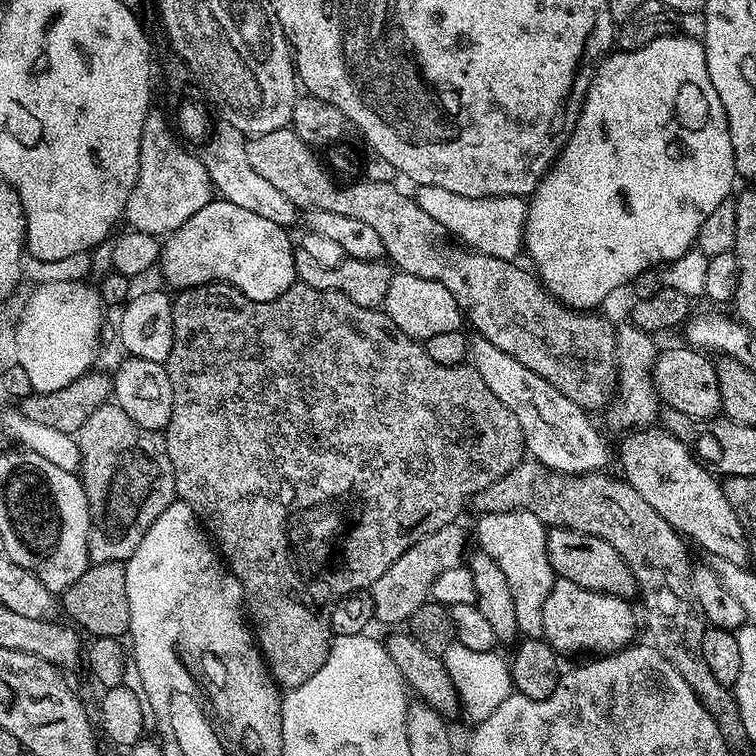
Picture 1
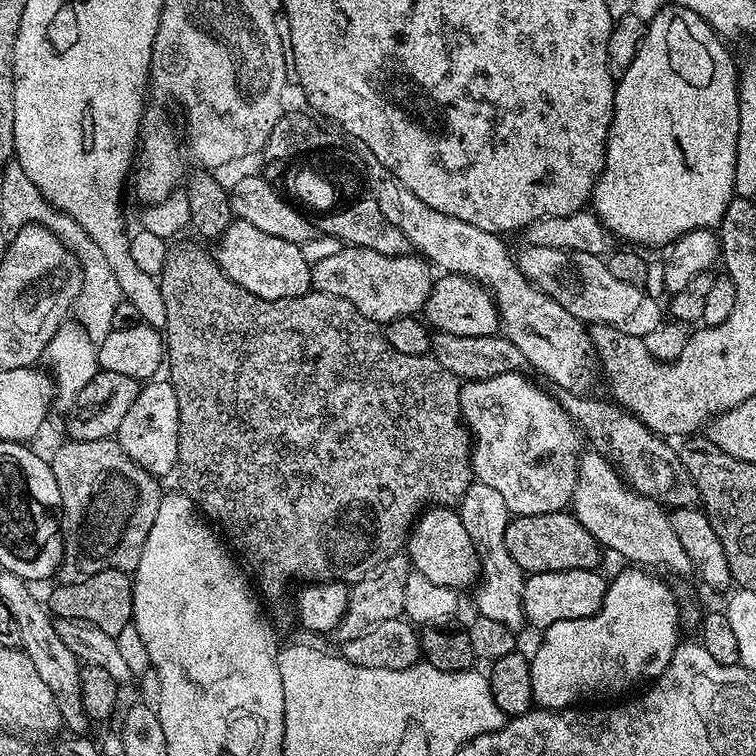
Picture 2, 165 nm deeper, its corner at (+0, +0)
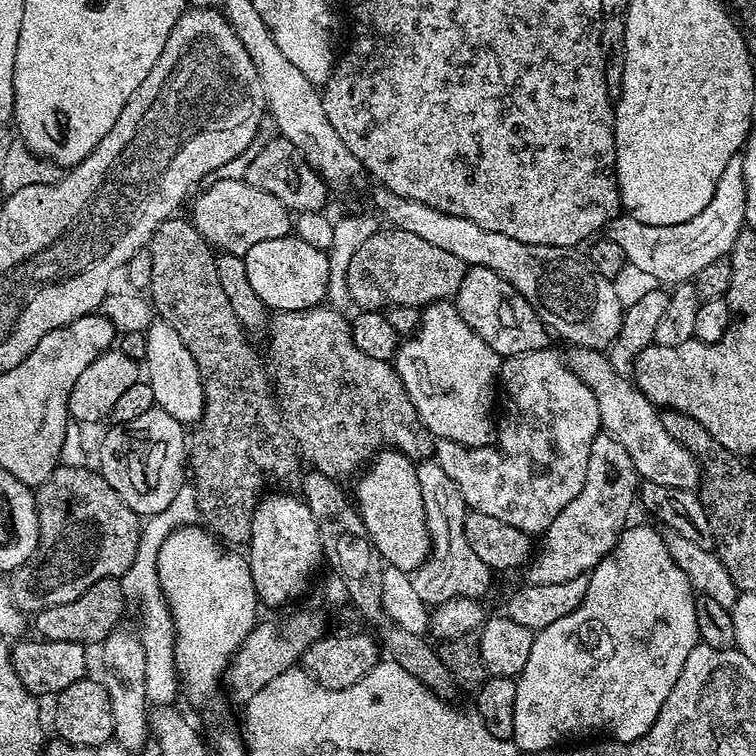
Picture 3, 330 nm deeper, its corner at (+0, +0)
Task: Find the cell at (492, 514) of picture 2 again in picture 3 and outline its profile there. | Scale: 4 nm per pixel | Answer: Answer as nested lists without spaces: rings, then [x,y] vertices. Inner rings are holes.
[[[438,466],[431,467],[418,471],[418,482],[424,488],[424,512],[428,515],[429,521],[435,522],[432,532],[432,550],[422,567],[411,573],[414,590],[417,591],[418,598],[422,598],[422,602],[429,606],[445,604],[463,596],[483,597],[483,592],[492,584],[493,569],[488,568],[486,562],[482,562],[482,558],[478,558],[478,554],[474,554],[474,550],[470,550],[470,542],[466,542],[464,533],[466,505],[458,486],[452,481],[450,474],[446,474]]]

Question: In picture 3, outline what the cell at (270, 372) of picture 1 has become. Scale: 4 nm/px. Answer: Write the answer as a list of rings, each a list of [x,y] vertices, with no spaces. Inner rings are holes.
[[[177,214],[170,220],[163,220],[158,226],[158,230],[154,230],[152,239],[146,245],[150,254],[150,263],[152,269],[154,269],[150,277],[152,283],[150,301],[155,315],[167,320],[170,326],[174,326],[174,330],[178,330],[182,342],[186,342],[186,350],[190,350],[190,354],[194,354],[194,362],[198,362],[198,370],[204,387],[204,416],[195,429],[195,432],[197,431],[196,445],[193,448],[191,445],[190,448],[190,480],[196,489],[196,510],[199,519],[203,521],[209,532],[225,541],[233,540],[233,542],[228,541],[233,545],[247,545],[248,537],[252,535],[252,515],[256,505],[260,503],[262,493],[265,491],[264,476],[273,476],[276,480],[286,479],[300,464],[296,452],[302,459],[309,460],[312,463],[309,465],[315,471],[333,478],[352,475],[352,477],[355,477],[365,467],[366,462],[371,461],[373,456],[378,455],[384,449],[406,454],[413,462],[421,462],[420,460],[426,459],[427,456],[429,459],[433,455],[434,437],[429,432],[428,427],[420,421],[418,410],[414,410],[414,402],[410,402],[410,394],[406,394],[406,386],[402,386],[400,375],[396,372],[395,367],[389,361],[370,358],[370,354],[362,354],[362,350],[358,350],[358,346],[354,346],[349,317],[347,315],[344,317],[343,311],[331,306],[317,306],[297,312],[276,312],[271,317],[266,329],[266,336],[268,336],[268,360],[272,363],[272,380],[276,383],[275,396],[272,393],[272,384],[268,381],[267,374],[260,369],[260,356],[256,353],[255,346],[248,341],[250,339],[249,333],[245,331],[243,325],[235,317],[233,307],[230,306],[230,301],[226,298],[221,283],[218,282],[218,274],[215,273],[216,256],[213,249],[202,238],[202,234],[198,234],[198,230],[192,225],[191,219],[184,217],[183,220],[182,217],[183,215]]]

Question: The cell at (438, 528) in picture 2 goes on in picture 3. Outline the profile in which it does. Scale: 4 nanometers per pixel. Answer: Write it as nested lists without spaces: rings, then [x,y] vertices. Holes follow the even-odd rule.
[[[381,450],[359,473],[356,482],[354,503],[381,561],[389,568],[415,572],[432,550],[432,532],[424,512],[424,488],[418,482],[417,465],[406,454]]]

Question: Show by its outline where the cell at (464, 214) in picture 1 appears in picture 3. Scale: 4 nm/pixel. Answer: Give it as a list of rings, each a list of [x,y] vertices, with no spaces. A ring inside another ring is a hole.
[[[738,154],[726,162],[726,170],[722,170],[722,178],[718,178],[714,198],[710,198],[706,210],[702,210],[702,214],[694,214],[690,222],[678,222],[674,226],[646,226],[646,222],[638,222],[638,218],[621,214],[609,222],[606,238],[622,249],[629,264],[651,274],[661,285],[675,286],[695,281],[698,270],[703,270],[709,262],[728,256],[738,234],[745,231],[745,218],[746,174],[743,155]]]

